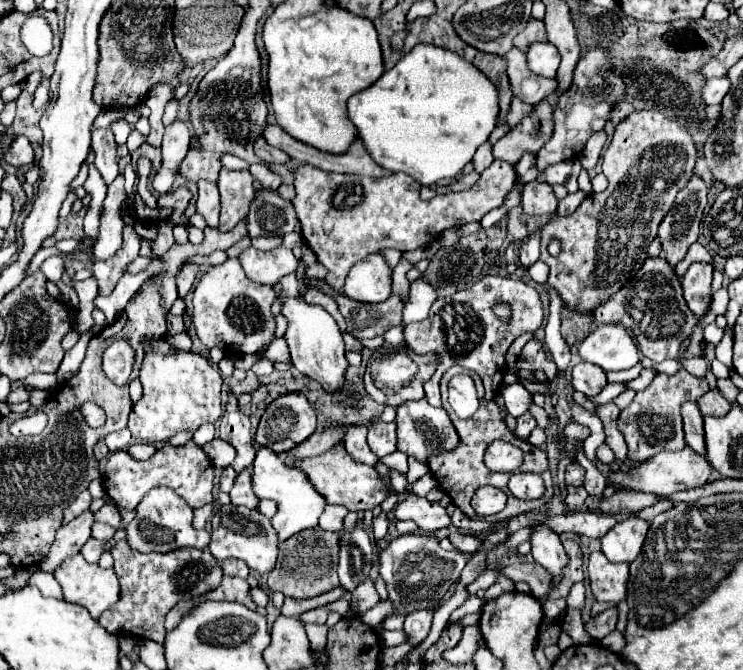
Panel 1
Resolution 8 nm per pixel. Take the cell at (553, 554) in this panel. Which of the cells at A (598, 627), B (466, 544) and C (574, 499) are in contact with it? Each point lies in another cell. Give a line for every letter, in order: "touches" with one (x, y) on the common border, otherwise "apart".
A: apart
B: apart
C: apart

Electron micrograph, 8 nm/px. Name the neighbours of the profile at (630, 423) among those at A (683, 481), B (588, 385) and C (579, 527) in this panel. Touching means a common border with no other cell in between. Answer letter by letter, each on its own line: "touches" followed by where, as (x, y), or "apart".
A: touches (663, 451)
B: apart
C: apart

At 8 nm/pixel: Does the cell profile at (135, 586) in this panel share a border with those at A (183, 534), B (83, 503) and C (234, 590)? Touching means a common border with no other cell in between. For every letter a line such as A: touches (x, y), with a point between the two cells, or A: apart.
A: touches (161, 553)
B: apart
C: touches (213, 589)

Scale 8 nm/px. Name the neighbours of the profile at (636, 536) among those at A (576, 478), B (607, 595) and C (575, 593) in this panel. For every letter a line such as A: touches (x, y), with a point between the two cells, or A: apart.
A: apart
B: touches (610, 560)
C: apart

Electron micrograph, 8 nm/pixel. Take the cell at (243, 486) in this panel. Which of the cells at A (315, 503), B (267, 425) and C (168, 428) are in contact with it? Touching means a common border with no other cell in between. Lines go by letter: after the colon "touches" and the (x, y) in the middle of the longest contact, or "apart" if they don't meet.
A: touches (251, 485)
B: apart
C: apart

